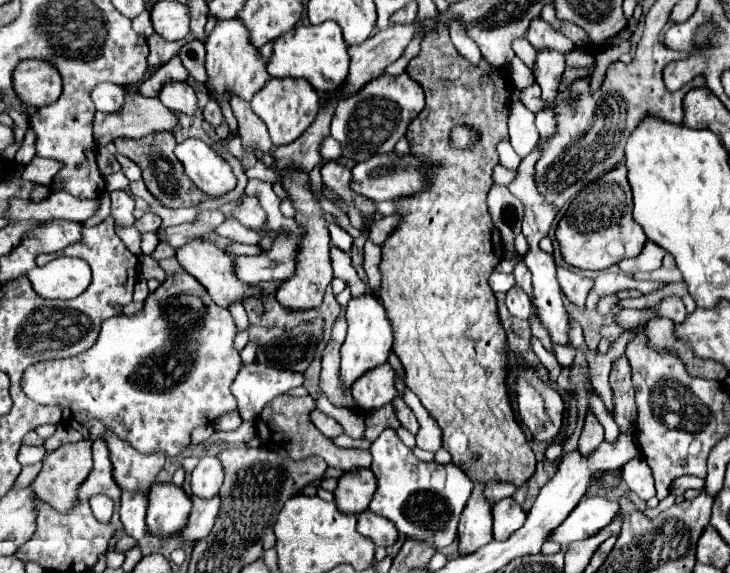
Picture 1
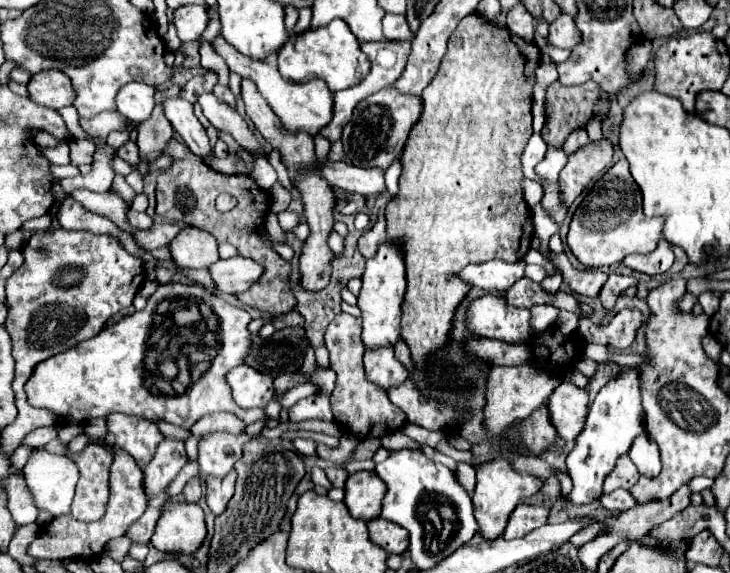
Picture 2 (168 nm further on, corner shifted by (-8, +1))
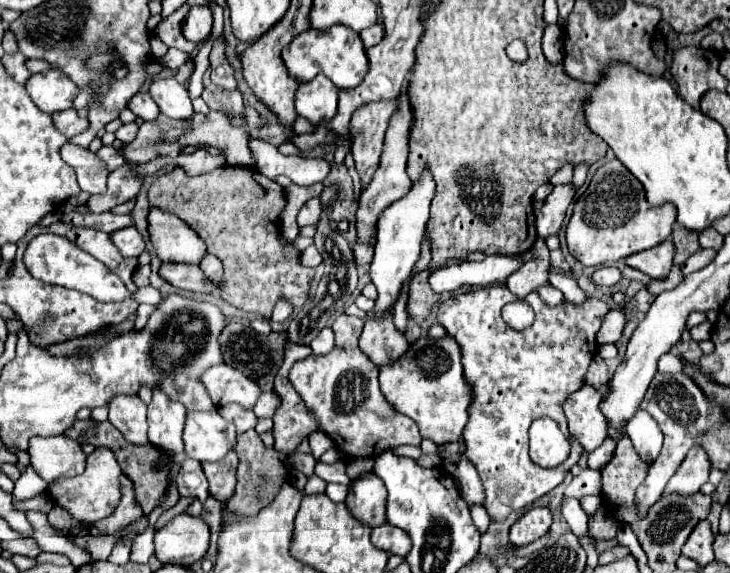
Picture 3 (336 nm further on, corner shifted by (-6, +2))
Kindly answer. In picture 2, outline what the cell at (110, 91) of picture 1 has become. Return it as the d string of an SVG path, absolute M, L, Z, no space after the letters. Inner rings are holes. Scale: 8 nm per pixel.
M130 82L120 88L116 96L116 108L128 120L140 124L152 114L154 106L154 88L140 82Z

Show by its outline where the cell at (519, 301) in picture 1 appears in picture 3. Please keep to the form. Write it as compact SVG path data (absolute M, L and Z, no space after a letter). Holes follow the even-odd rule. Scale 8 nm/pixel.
M538 237L530 251L534 257L526 261L518 273L512 273L506 281L506 287L520 299L528 293L536 291L542 285L548 285L548 267L550 267L550 251L545 239Z

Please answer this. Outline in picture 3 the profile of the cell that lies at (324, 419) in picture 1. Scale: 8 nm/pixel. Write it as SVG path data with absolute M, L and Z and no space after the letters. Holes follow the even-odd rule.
M288 341L284 363L282 363L282 367L280 367L278 375L276 375L276 381L274 381L274 391L276 391L276 393L280 395L280 399L282 399L282 405L278 407L278 411L276 411L276 415L274 415L274 447L276 447L278 451L282 451L282 453L294 451L304 437L308 437L310 433L318 431L318 419L316 419L314 413L310 413L310 409L304 405L302 397L300 397L298 393L294 393L294 387L292 387L292 383L288 381L288 371L290 371L290 367L292 367L296 361L306 359L308 355L312 355L312 349L310 349L308 345L294 345L292 341Z

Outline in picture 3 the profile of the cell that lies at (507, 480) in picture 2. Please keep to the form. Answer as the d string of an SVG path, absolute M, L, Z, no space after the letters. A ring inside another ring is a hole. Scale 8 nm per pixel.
M502 283L502 285L488 285L486 289L476 289L476 291L472 291L472 293L456 295L456 297L452 297L452 299L444 301L444 303L440 305L440 309L438 309L438 321L446 327L448 335L450 335L450 337L454 337L454 339L458 341L458 345L462 347L462 365L464 365L464 375L466 375L466 379L472 383L472 389L474 389L474 405L470 405L470 425L466 425L466 429L464 429L464 441L466 441L466 451L464 451L464 453L466 453L466 455L468 455L468 459L474 463L474 467L476 467L476 471L478 471L478 475L480 475L480 479L482 479L484 495L486 495L482 505L484 505L484 509L488 511L488 515L490 515L490 519L492 519L492 521L502 521L502 519L506 519L514 509L528 507L532 501L536 501L538 497L542 497L542 495L546 495L548 491L552 491L554 487L558 487L558 485L564 481L564 477L566 477L566 473L570 471L570 467L580 459L580 455L582 455L582 451L584 451L584 449L578 445L578 441L574 441L572 437L568 437L566 419L564 419L564 413L562 413L562 401L566 399L566 395L568 395L568 393L572 393L572 391L576 391L576 389L580 389L580 387L584 385L586 369L588 369L588 365L590 365L590 361L594 359L596 349L598 349L598 343L596 343L596 331L600 329L600 321L602 321L602 317L610 311L608 303L604 303L604 301L600 301L600 299L596 299L596 297L588 297L588 299L586 299L586 303L582 303L582 305L572 305L572 303L564 301L562 305L558 305L558 309L546 309L546 305L540 299L537 291L529 293L525 297L525 300L532 306L536 313L536 318L534 319L534 323L532 323L528 329L524 329L524 331L510 329L510 327L502 321L502 315L500 315L502 307L504 307L506 303L516 301L516 297L506 289L506 285L504 285L504 283ZM538 417L550 417L550 419L554 419L554 421L558 423L560 431L562 431L562 433L566 433L566 437L568 437L568 441L570 441L570 455L568 455L568 459L566 459L562 465L558 465L558 467L544 469L544 467L540 467L540 465L534 465L534 461L530 461L530 455L528 455L528 427L530 427L530 423L532 423L534 419L538 419Z

